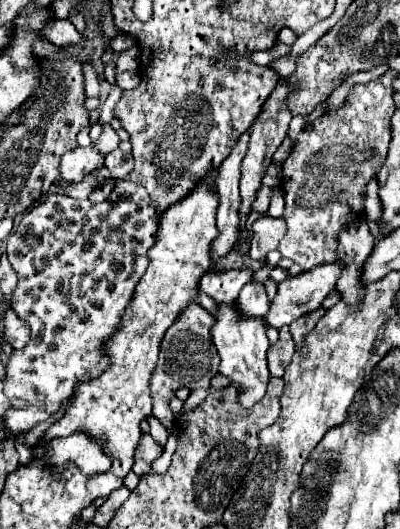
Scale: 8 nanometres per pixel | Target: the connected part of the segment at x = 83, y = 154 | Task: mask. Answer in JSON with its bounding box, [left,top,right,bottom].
[60,147,104,183]

